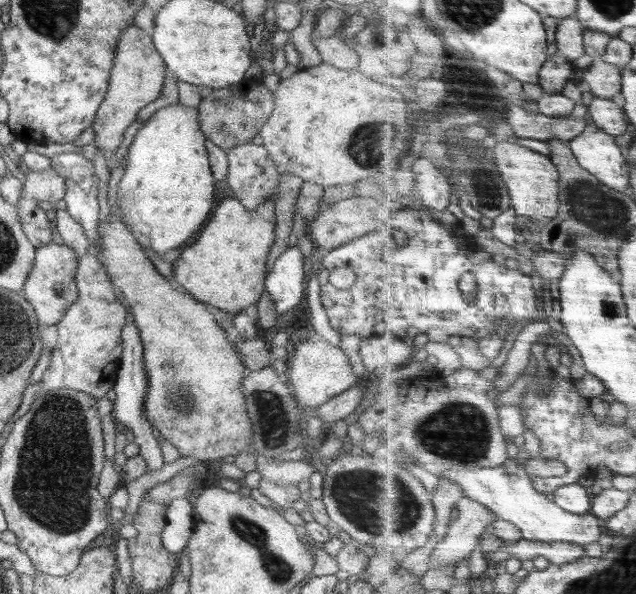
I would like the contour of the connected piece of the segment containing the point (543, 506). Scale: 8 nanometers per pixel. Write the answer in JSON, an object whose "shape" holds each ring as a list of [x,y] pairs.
{"shape":[[[509,459],[497,468],[477,468],[473,470],[453,469],[444,472],[441,479],[453,480],[465,490],[465,496],[477,500],[493,512],[497,519],[507,520],[517,524],[524,532],[524,538],[541,542],[576,542],[593,544],[603,538],[604,521],[591,512],[576,514],[561,508],[556,502],[551,502],[545,494],[533,486],[532,476],[528,473],[524,462]]]}

